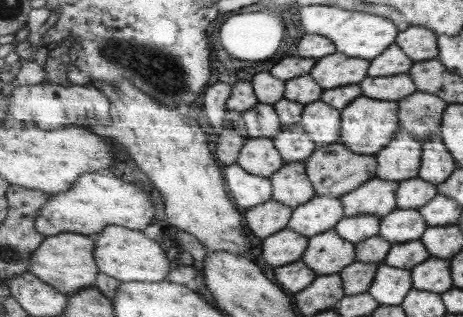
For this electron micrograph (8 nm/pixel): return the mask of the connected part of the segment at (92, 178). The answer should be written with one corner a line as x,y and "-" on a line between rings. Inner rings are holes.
110,171
87,172
68,192
52,194
47,207
36,219
36,228
48,237
72,231
96,236
113,224
142,231
154,224
154,216
156,210
150,196
138,190
134,184
124,182

